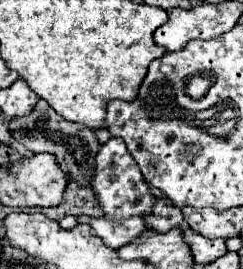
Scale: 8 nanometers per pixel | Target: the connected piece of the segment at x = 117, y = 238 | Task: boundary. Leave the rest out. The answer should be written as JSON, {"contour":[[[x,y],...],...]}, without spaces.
{"contour":[[[91,218],[89,226],[95,236],[99,236],[109,248],[115,250],[129,244],[133,238],[137,238],[147,230],[143,226],[143,218],[127,218],[123,222],[111,222],[107,218]]]}

